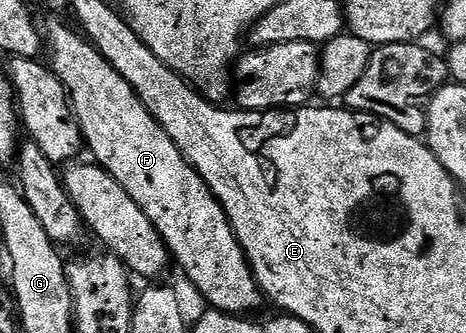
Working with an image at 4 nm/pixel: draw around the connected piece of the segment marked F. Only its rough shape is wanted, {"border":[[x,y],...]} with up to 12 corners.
{"border":[[80,31],[43,32],[90,157],[210,309],[256,313],[207,182]]}

